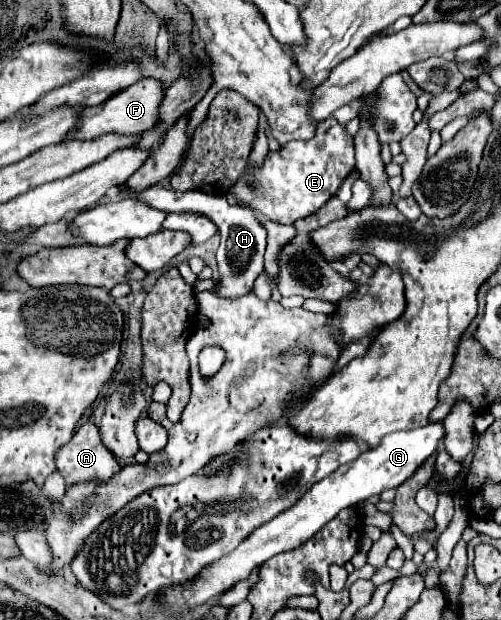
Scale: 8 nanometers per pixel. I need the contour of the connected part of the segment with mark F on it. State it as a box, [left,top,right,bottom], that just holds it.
[65,79,163,139]

